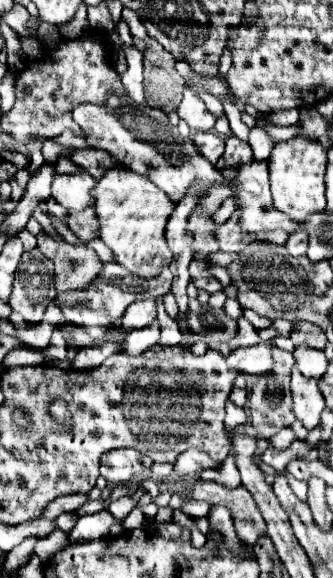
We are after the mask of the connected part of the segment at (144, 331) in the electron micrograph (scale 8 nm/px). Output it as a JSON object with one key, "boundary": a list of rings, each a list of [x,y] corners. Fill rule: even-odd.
{"boundary":[[[154,320],[150,326],[146,328],[140,328],[140,330],[132,330],[130,336],[126,336],[124,340],[124,350],[128,354],[140,354],[144,350],[148,350],[150,346],[154,346],[160,338],[160,324],[158,320]]]}

